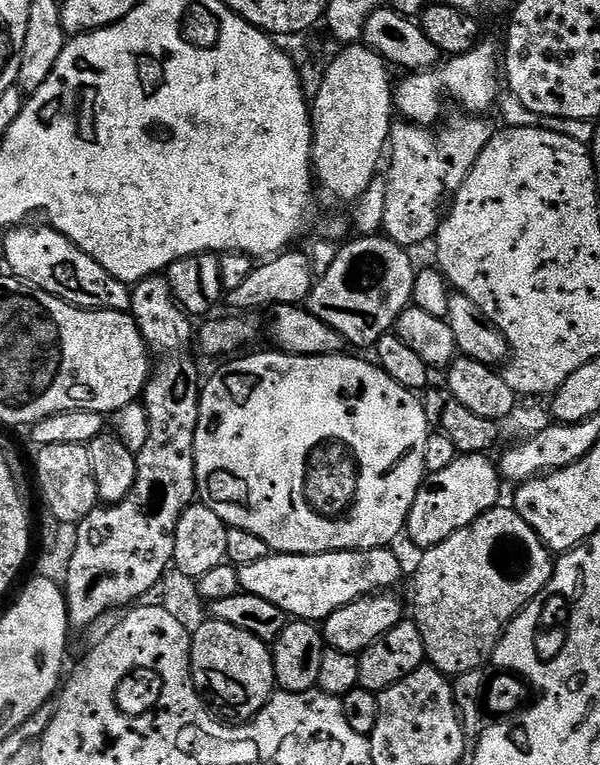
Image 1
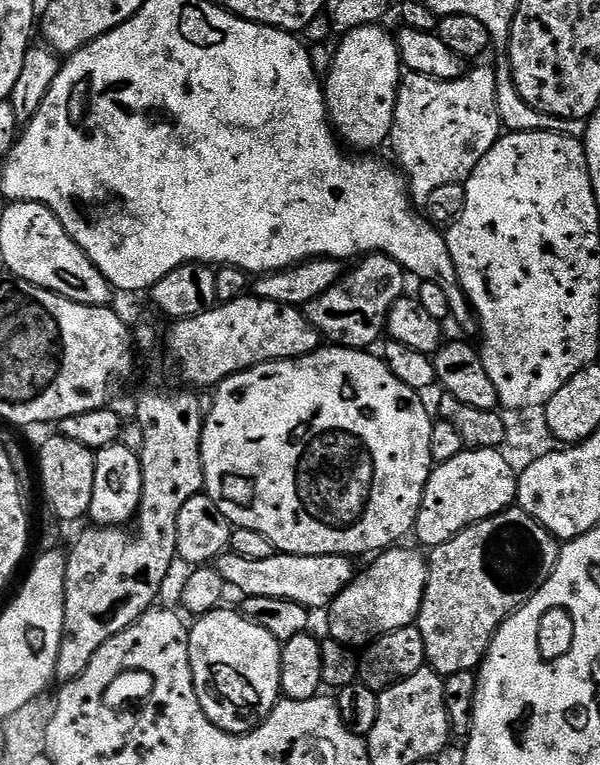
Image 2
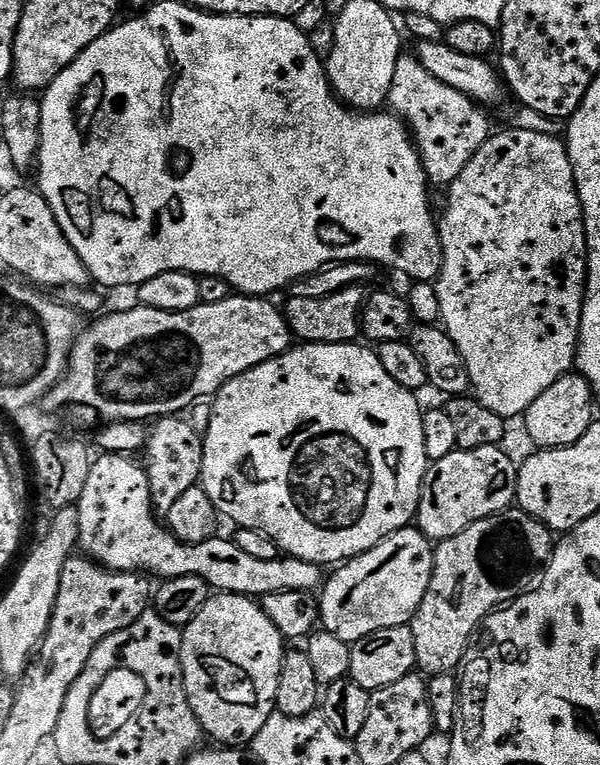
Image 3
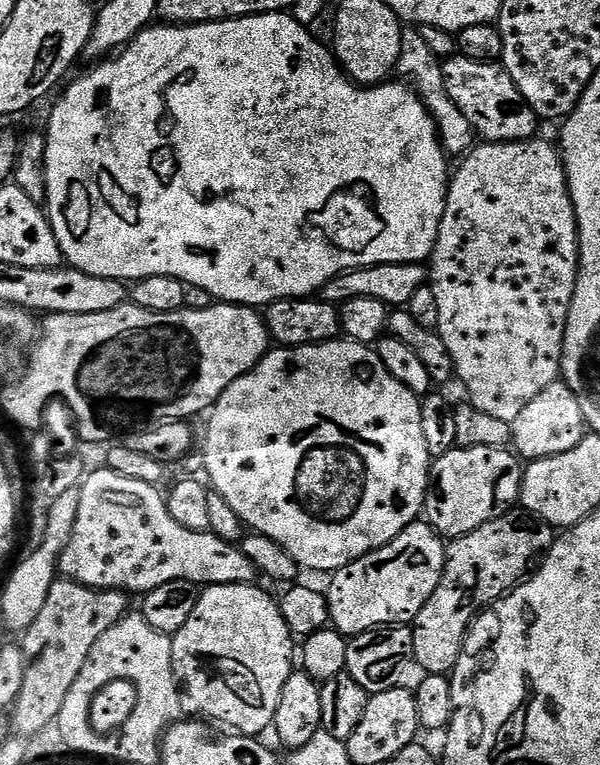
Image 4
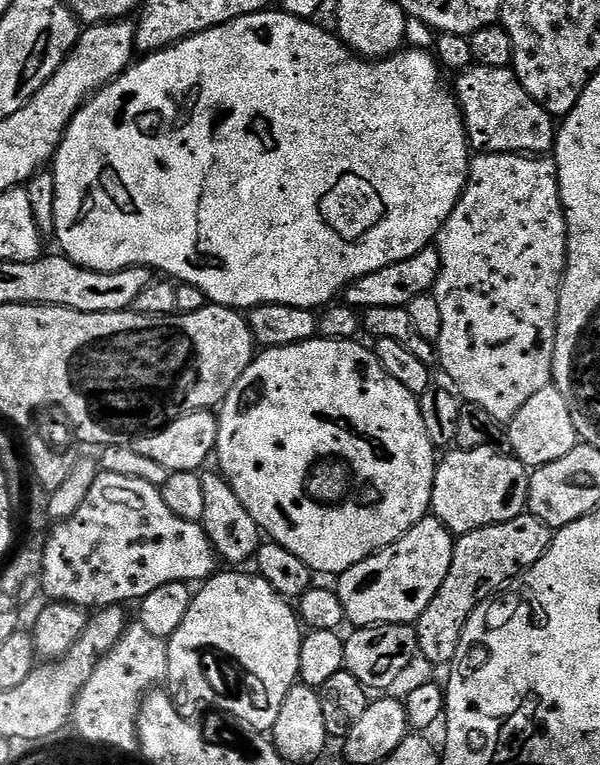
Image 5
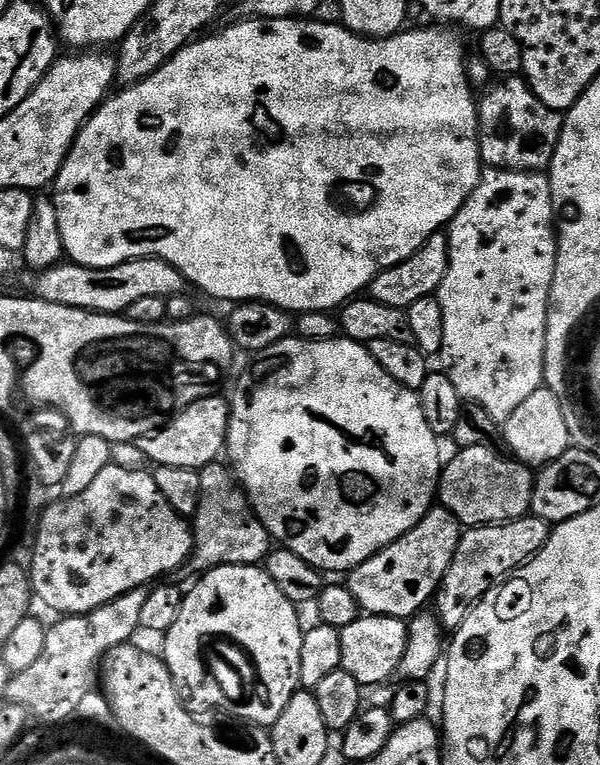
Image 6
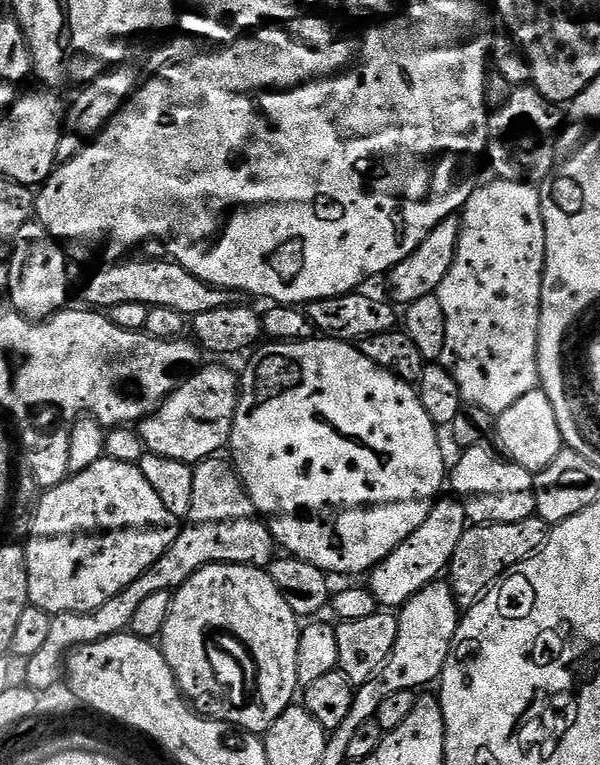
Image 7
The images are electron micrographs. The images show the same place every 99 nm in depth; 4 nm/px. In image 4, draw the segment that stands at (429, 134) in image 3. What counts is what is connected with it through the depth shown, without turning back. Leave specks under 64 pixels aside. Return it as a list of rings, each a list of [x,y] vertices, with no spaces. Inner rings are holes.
[[[408,26],[404,28],[402,50],[396,63],[396,72],[399,75],[409,76],[409,78],[404,78],[410,81],[411,87],[420,97],[420,101],[428,107],[428,113],[434,118],[445,153],[452,158],[463,157],[474,144],[472,127],[466,114],[462,114],[462,110],[458,110],[458,106],[454,106],[454,102],[446,90],[442,60],[435,56],[434,50],[430,50],[430,46],[426,46],[426,38],[422,38],[419,27]]]

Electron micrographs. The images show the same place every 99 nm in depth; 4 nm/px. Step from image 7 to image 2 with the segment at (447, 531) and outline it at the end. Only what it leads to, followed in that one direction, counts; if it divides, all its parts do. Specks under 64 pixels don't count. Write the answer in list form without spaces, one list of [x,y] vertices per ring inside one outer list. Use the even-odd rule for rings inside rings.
[[[404,547],[385,548],[361,576],[359,573],[332,599],[326,612],[331,639],[339,644],[364,646],[386,632],[415,625],[424,597],[428,566],[423,555]]]

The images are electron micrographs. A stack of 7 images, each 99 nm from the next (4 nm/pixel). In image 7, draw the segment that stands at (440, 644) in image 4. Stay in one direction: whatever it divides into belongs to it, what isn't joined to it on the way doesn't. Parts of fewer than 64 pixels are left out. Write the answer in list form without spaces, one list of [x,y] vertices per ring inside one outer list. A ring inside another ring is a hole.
[[[534,515],[522,522],[478,524],[470,526],[462,534],[462,542],[454,549],[452,561],[446,569],[446,579],[461,610],[473,608],[485,592],[497,583],[515,564],[521,564],[539,552],[548,541],[549,524]]]

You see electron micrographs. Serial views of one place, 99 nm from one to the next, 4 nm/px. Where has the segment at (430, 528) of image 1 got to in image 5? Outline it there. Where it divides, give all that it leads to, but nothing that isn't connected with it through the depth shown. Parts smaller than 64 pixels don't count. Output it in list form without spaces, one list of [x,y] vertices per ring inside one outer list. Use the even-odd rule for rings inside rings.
[[[489,448],[465,452],[452,450],[448,454],[436,465],[430,512],[446,525],[449,532],[464,536],[479,528],[510,522],[510,518],[525,515],[530,472],[522,461],[509,453]]]

